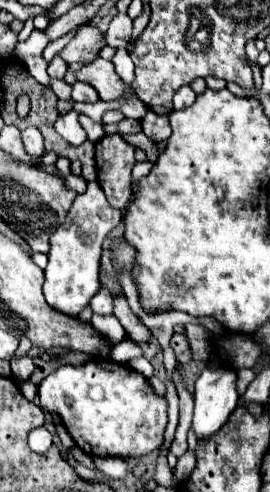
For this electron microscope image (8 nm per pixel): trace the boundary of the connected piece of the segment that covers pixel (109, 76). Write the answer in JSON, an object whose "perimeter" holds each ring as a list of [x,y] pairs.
{"perimeter":[[[97,57],[93,63],[83,65],[79,71],[75,71],[75,79],[89,83],[103,101],[111,101],[111,99],[119,99],[125,91],[131,91],[123,85],[123,81],[119,79],[119,75],[113,69],[111,61],[105,61],[101,57]]]}

